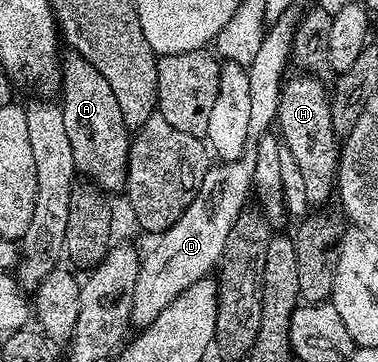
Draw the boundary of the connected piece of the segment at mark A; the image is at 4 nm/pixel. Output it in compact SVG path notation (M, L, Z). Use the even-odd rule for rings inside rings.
M76 53L61 56L61 75L60 106L64 117L64 130L68 132L68 141L72 141L75 172L99 187L103 193L121 192L126 185L132 131L124 121L124 113L120 113L120 105L112 94L112 88L100 73L100 69L96 69Z

